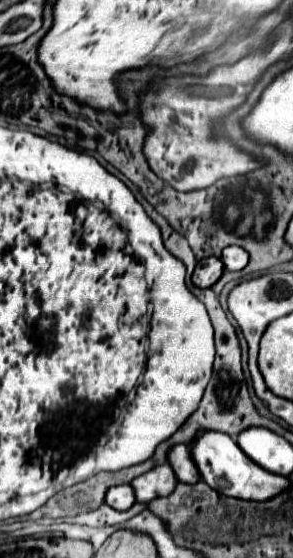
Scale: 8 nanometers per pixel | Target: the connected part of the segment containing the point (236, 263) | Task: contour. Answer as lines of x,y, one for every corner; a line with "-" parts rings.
228,246
222,252
222,262
226,270
242,270
250,260
250,254
240,246

